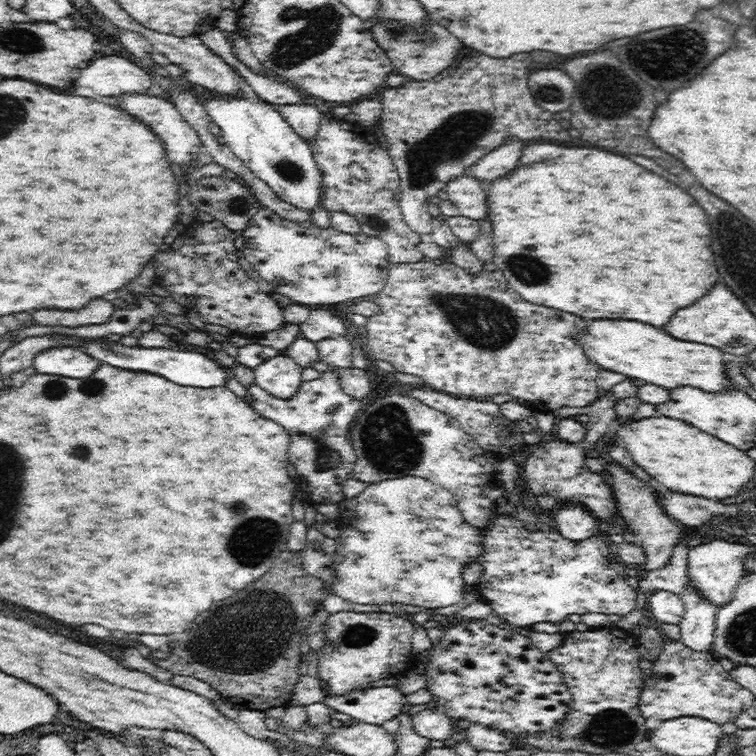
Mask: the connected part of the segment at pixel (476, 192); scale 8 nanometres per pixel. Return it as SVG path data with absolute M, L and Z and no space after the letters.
M470 173L448 180L443 188L448 198L458 207L459 214L482 221L487 216L487 195L480 187L482 181Z

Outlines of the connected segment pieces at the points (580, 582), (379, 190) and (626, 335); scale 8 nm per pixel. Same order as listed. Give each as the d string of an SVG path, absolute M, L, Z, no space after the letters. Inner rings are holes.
M542 511L537 514L538 526L532 532L532 530L527 529L522 521L515 517L515 513L498 515L493 518L493 521L488 524L486 534L483 540L483 551L481 555L477 558L477 562L483 566L483 573L476 583L476 589L478 594L480 594L480 600L488 603L492 608L494 614L502 619L505 623L508 623L509 628L512 631L522 631L527 632L531 629L532 625L541 622L549 622L554 624L562 623L570 618L575 618L581 614L586 614L587 612L603 612L604 614L618 614L625 616L629 612L635 609L636 606L636 585L632 581L629 574L620 573L620 569L616 568L616 561L610 556L610 550L608 549L608 544L606 540L602 538L602 534L591 536L590 538L574 541L564 538L559 533L559 528L556 526L556 521L554 516L548 513L548 511Z
M322 116L319 132L308 144L322 175L320 206L328 212L338 210L354 216L362 233L380 237L388 245L391 264L422 261L424 256L417 248L420 234L409 229L399 207L399 172L388 151L375 139L372 128ZM350 164L362 166L368 173L367 180L356 179L350 173Z
M594 320L588 328L586 328L586 332L580 336L579 344L582 346L583 350L586 352L587 356L590 356L590 360L596 362L601 368L606 368L611 372L618 372L625 374L627 377L637 378L640 380L644 380L648 384L655 384L655 386L666 388L669 392L672 391L676 386L694 386L694 388L700 388L704 392L720 392L720 390L729 390L737 388L738 386L730 381L730 378L726 376L726 366L724 366L724 358L729 358L729 356L724 356L718 348L712 348L712 346L708 346L708 344L696 344L696 342L684 342L684 340L676 340L676 338L672 338L672 336L668 336L662 328L654 328L654 326L650 326L650 324L642 324L642 322L638 322L638 320Z

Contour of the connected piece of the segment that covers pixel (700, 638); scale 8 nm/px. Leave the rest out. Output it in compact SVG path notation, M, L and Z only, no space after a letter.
M691 584L686 586L684 592L681 594L685 606L685 613L682 621L679 624L680 641L692 650L702 652L709 651L713 643L713 632L716 625L716 611L718 606L714 606L711 602L702 598L692 587Z

